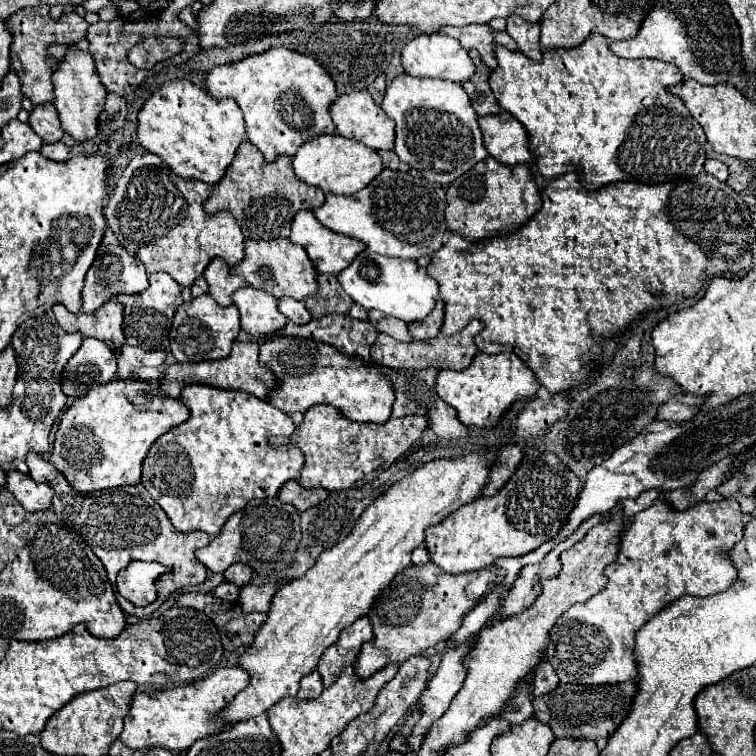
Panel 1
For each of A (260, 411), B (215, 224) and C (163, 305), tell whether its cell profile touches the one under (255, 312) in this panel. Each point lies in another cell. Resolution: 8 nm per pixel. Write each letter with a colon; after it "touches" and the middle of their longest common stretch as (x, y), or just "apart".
A: apart
B: apart
C: apart

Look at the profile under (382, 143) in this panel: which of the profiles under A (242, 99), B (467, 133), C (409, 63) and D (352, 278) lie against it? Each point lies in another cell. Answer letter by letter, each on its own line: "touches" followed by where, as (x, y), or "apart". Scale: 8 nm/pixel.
A: touches (330, 115)
B: touches (394, 124)
C: apart
D: apart

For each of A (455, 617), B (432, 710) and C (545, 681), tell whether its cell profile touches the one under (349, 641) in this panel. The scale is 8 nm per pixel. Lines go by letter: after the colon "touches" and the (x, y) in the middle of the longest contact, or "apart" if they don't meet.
A: touches (366, 641)
B: apart
C: apart

